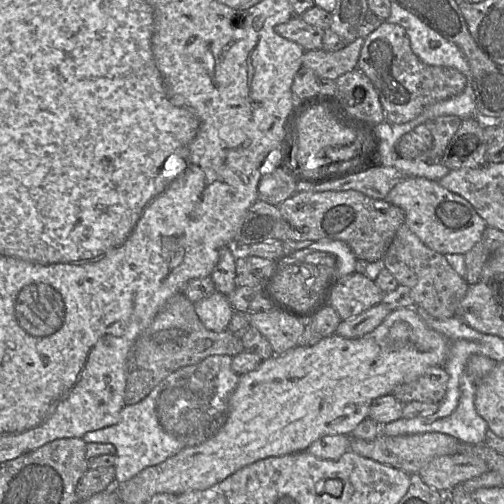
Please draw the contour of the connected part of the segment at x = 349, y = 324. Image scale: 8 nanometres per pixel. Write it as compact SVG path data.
M381 302L357 316L342 320L335 334L347 339L360 338L375 330L391 311Z

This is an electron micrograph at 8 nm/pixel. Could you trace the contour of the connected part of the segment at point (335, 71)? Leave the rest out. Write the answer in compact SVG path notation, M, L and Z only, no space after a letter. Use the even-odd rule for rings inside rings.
M357 37L337 51L329 52L323 49L305 51L302 67L311 69L319 79L336 80L339 76L357 68L364 39Z

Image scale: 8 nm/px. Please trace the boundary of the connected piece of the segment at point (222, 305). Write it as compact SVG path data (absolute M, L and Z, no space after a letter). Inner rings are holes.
M217 290L194 303L194 310L205 328L213 332L225 331L234 314L228 297Z

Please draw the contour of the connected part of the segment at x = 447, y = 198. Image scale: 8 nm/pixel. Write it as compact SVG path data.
M405 177L391 189L385 200L404 211L404 223L428 248L443 255L465 255L488 227L467 200L426 178Z

